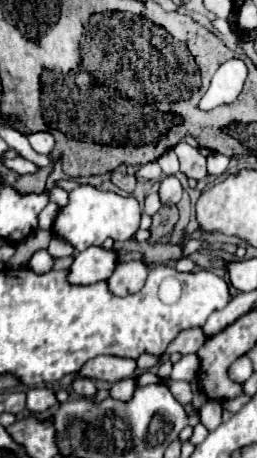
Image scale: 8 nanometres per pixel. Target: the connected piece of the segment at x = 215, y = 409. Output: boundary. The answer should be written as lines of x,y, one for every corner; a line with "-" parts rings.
208,401
200,409
200,421
206,425
208,431
214,431
222,423
222,405
216,401

